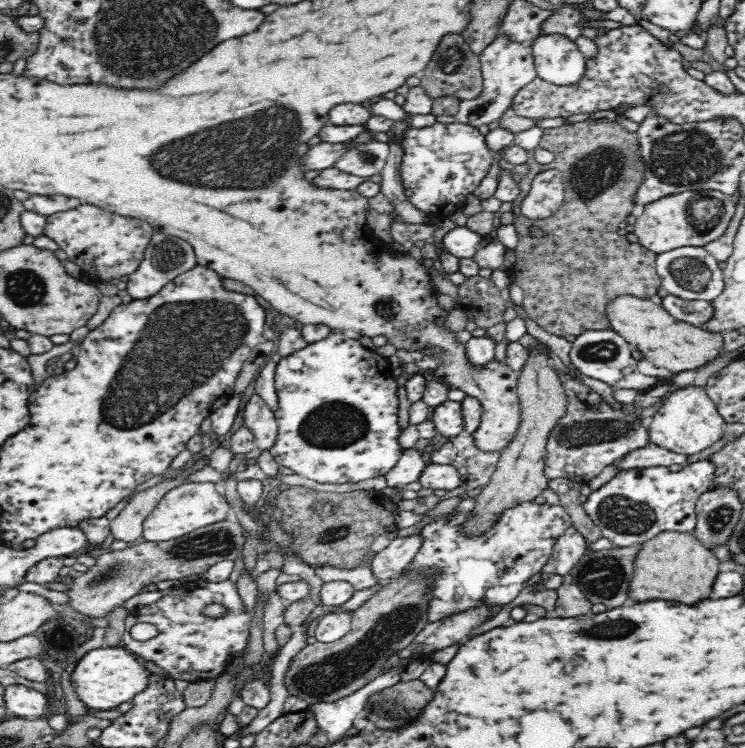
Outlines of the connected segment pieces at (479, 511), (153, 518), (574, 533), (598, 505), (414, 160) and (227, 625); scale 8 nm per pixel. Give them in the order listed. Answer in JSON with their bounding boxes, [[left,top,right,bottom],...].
[[462,338,568,535],[143,482,230,541],[542,524,587,577],[581,457,716,547],[397,121,496,221],[121,582,253,682]]

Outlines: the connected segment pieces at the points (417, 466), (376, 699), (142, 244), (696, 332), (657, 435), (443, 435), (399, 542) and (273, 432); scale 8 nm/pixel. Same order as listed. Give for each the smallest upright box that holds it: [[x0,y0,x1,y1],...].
[[385,447,427,488],[363,682,435,730],[43,206,153,281],[605,295,724,373],[648,384,725,456],[431,399,465,440],[367,534,420,582],[242,391,278,450]]

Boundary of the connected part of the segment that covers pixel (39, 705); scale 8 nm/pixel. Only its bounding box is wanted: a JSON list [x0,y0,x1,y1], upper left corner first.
[3,684,48,718]

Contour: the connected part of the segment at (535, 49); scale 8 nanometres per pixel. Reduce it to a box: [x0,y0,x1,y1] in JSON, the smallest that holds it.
[528,33,585,86]

